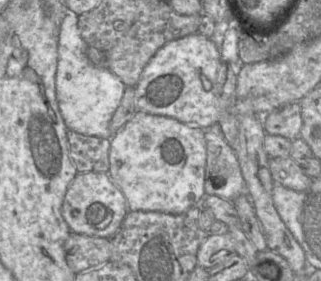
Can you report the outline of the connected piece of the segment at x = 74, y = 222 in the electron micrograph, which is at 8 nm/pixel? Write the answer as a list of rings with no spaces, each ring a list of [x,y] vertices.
[[[80,172],[70,183],[62,205],[62,215],[74,233],[111,238],[120,228],[129,211],[123,192],[111,180],[108,172]]]

